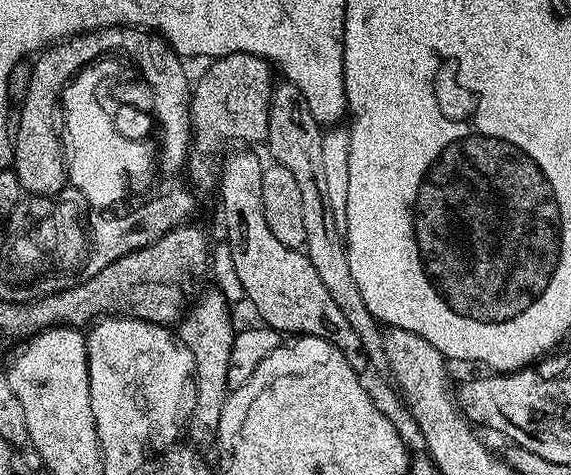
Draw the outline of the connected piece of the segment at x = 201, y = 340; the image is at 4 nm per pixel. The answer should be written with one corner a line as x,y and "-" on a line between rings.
214,287
189,306
188,312
176,326
177,340
186,346
186,350
194,360
194,376
198,383
199,394
206,392
223,392
228,375
229,355
232,350
233,339
236,334
236,325
230,322
231,306
223,294

